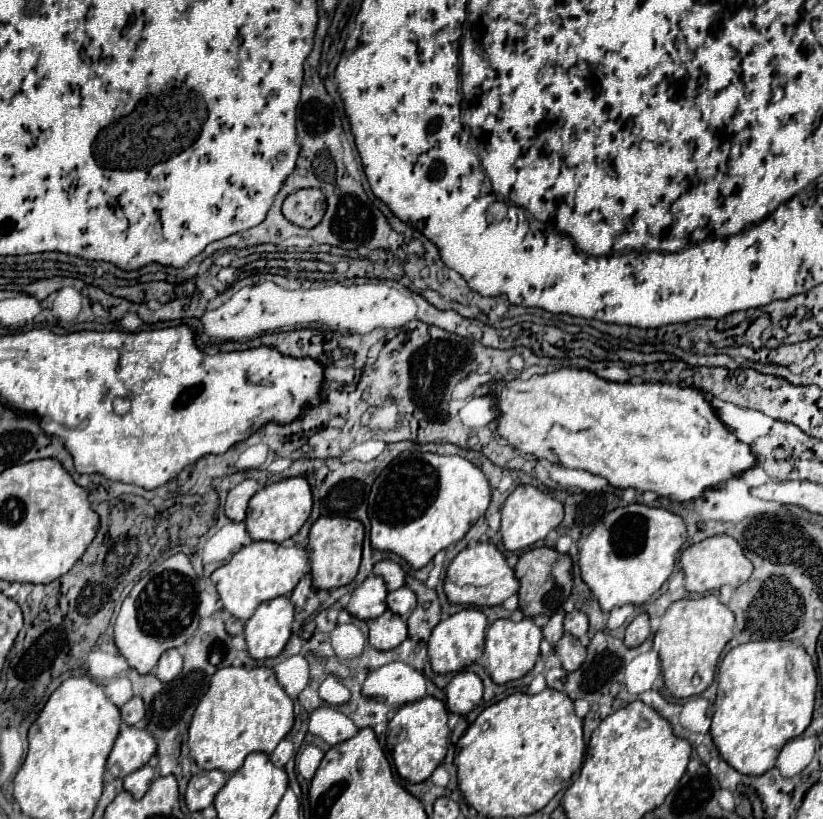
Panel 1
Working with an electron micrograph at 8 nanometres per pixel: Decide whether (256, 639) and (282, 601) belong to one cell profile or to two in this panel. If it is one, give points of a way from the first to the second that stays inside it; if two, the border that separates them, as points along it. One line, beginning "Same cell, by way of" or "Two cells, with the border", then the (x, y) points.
Same cell, by way of (270, 620)

